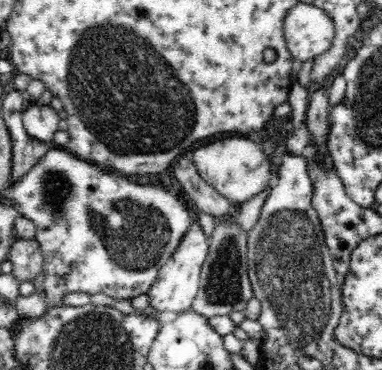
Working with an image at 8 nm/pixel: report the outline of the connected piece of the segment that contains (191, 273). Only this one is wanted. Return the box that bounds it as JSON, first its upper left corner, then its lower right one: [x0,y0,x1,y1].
[147,222,209,313]

